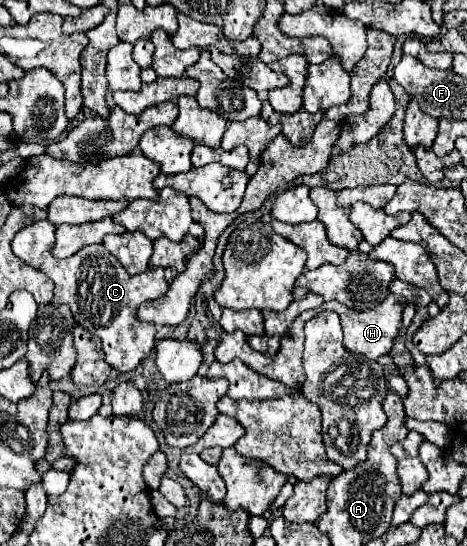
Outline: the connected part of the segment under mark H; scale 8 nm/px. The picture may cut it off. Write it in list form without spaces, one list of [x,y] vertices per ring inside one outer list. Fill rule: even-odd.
[[[389,294],[385,298],[383,304],[375,306],[373,310],[367,310],[367,312],[359,312],[359,310],[351,310],[339,302],[325,302],[323,306],[311,310],[309,314],[317,314],[321,310],[333,310],[339,314],[341,318],[341,326],[343,326],[343,346],[353,352],[353,354],[363,354],[371,360],[377,360],[379,356],[383,354],[389,354],[391,346],[393,346],[393,340],[397,338],[399,330],[401,330],[401,312],[403,312],[403,304],[407,304],[407,300],[403,300],[403,296],[395,296],[395,294]]]

